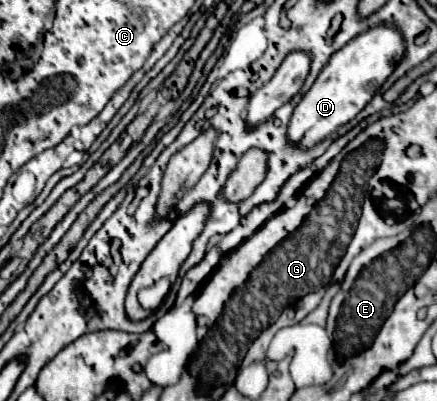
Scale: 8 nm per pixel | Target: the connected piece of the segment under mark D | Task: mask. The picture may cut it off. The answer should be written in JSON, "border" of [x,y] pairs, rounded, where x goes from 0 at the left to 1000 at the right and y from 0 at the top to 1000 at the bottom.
{"border":[[[890,65],[844,70],[840,80],[822,85],[799,110],[789,110],[780,125],[771,125],[757,140],[753,160],[725,190],[712,224],[689,244],[689,254],[670,274],[657,319],[661,354],[707,374],[735,349],[744,349],[753,334],[762,334],[776,314],[808,299],[867,229],[876,204],[895,190],[895,180],[922,145],[922,130],[927,120],[918,85]]]}

